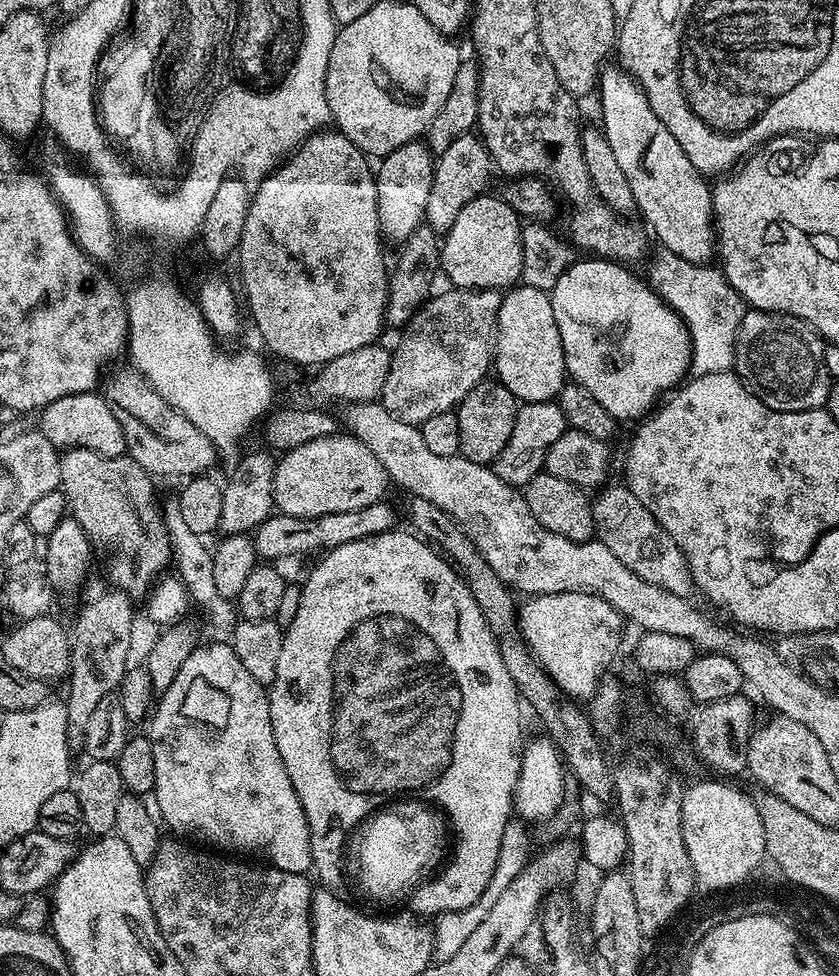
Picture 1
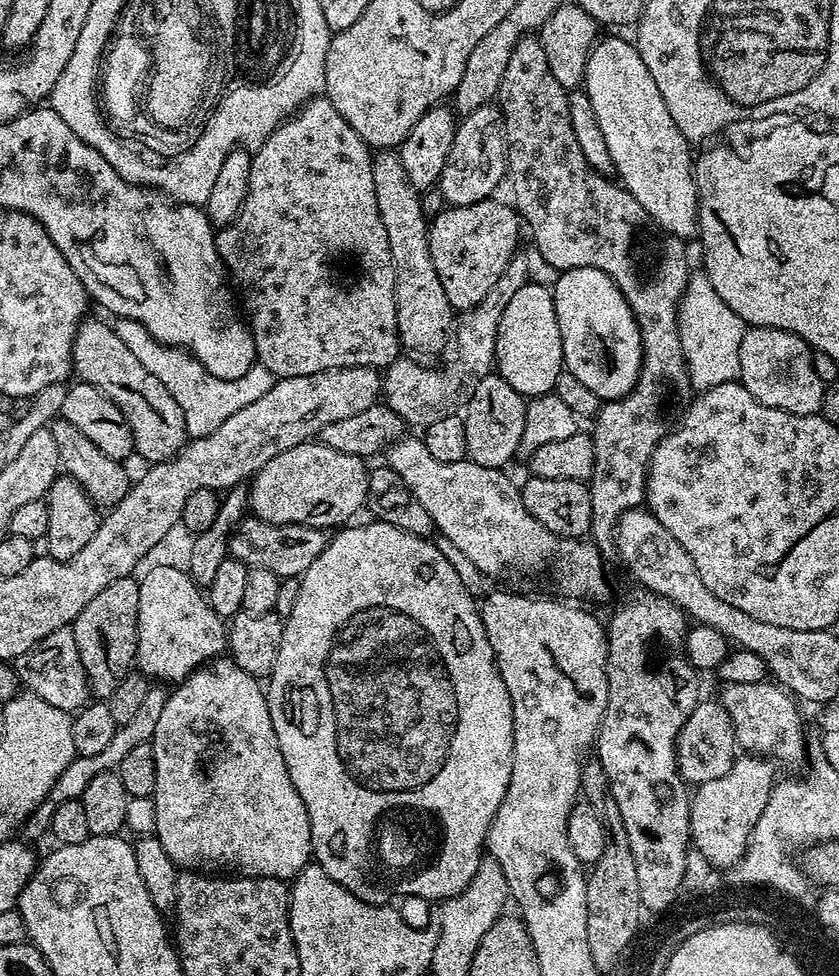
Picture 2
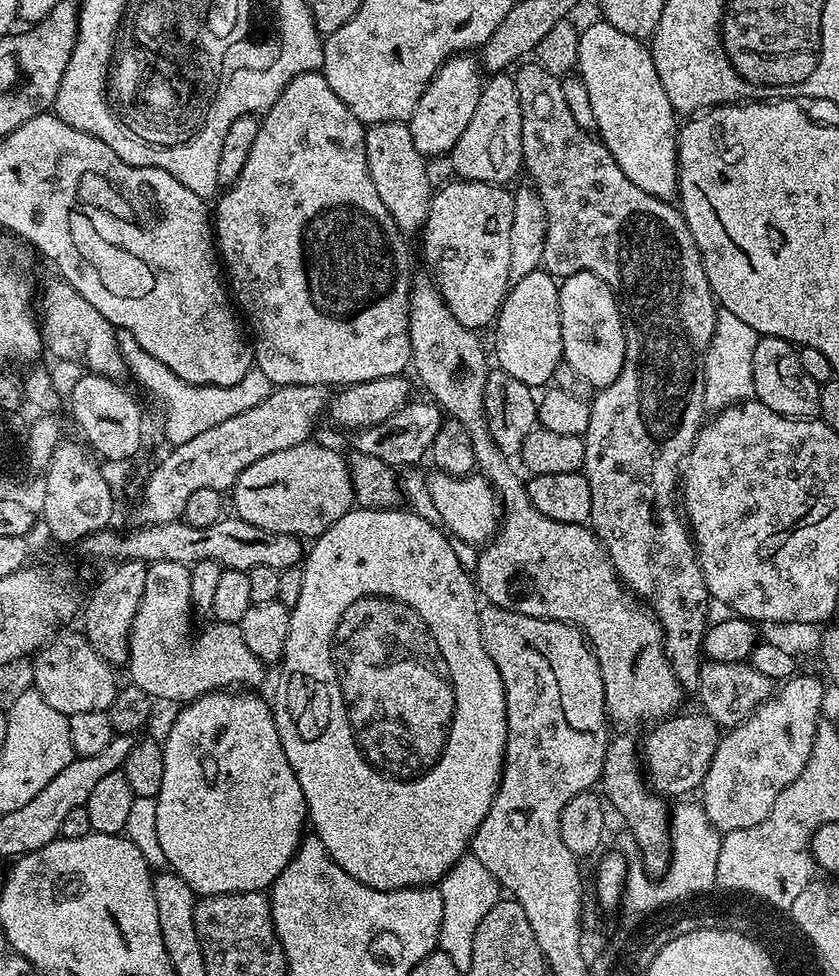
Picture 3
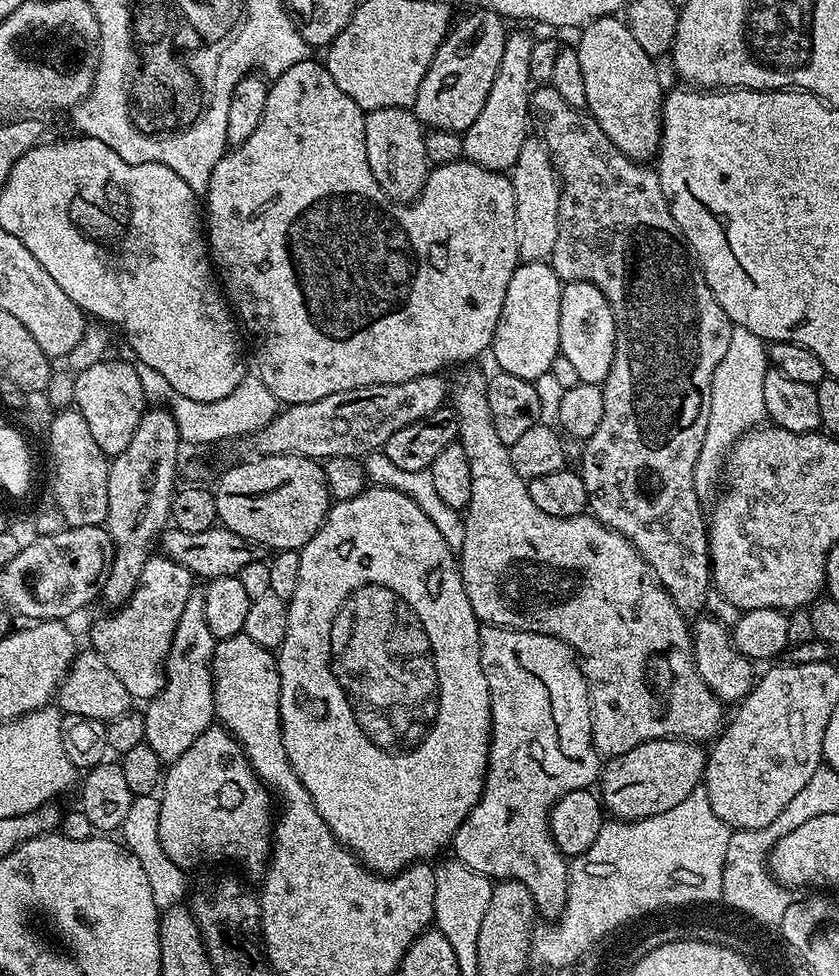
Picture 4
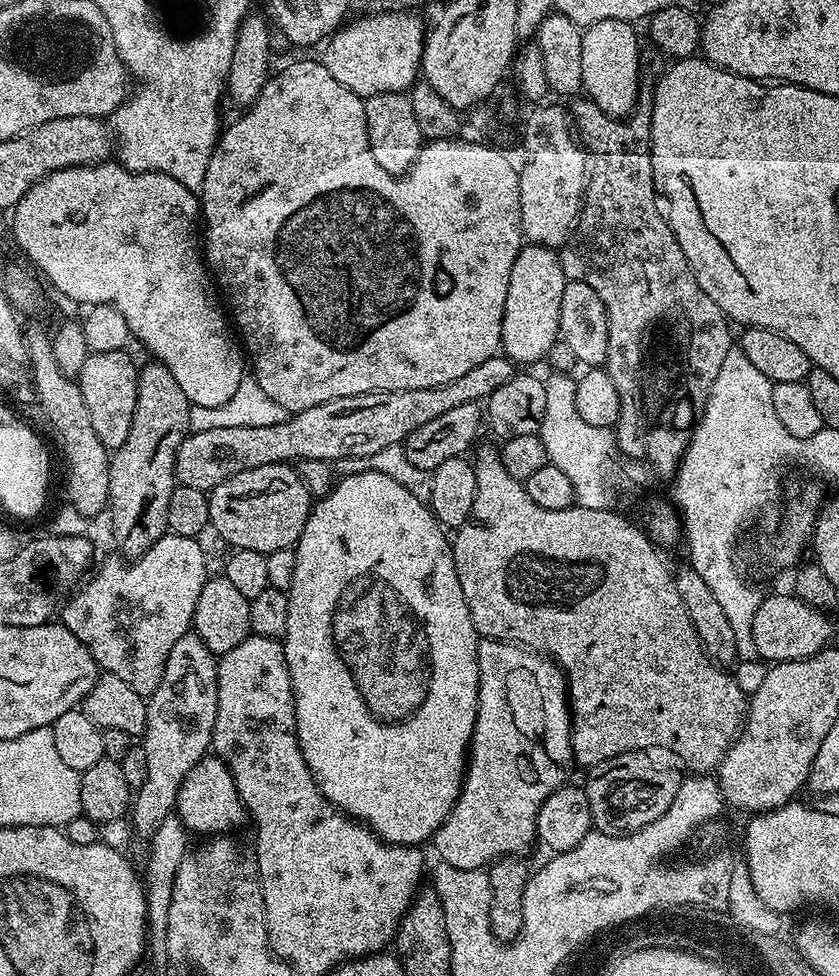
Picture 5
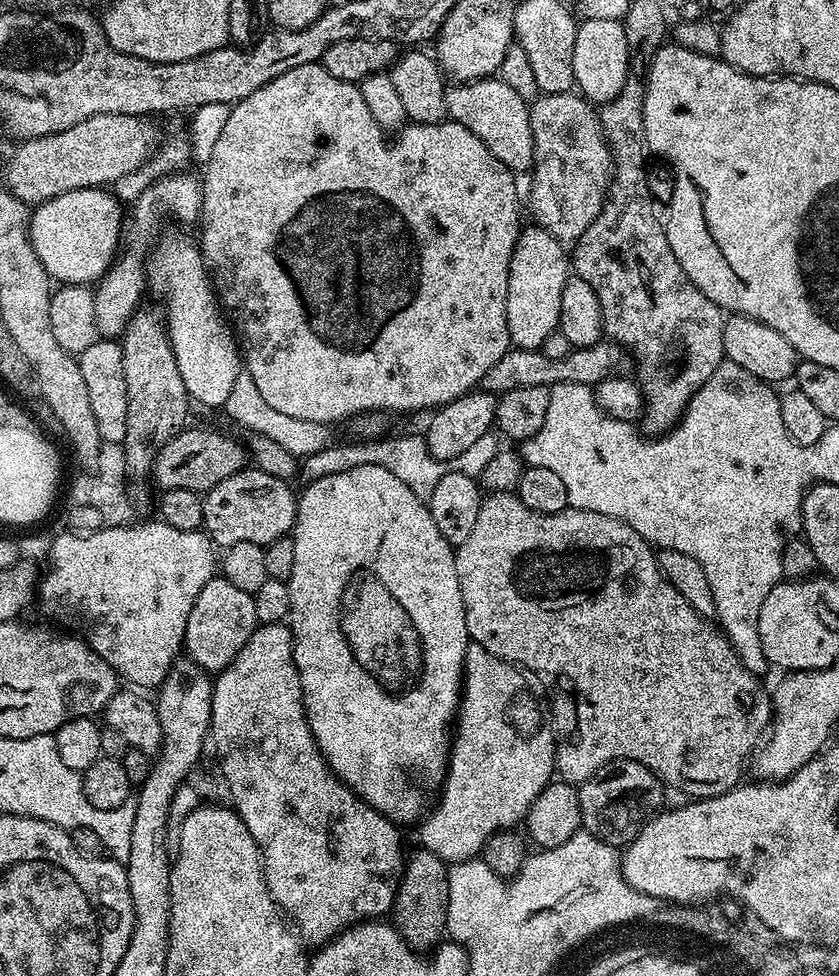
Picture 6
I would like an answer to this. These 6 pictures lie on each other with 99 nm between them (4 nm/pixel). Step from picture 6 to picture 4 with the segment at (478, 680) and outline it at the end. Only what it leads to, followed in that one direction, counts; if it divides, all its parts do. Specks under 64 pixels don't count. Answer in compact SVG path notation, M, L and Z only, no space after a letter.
M484 624L480 630L480 657L482 658L482 674L486 674L486 686L492 695L492 743L488 745L488 772L484 775L484 789L478 798L478 802L470 810L470 814L458 826L458 830L452 835L450 845L455 859L462 861L470 870L481 872L483 876L493 881L517 880L522 882L530 890L530 894L536 903L537 913L541 917L552 916L559 918L564 914L564 907L568 905L568 866L569 861L560 853L554 838L548 829L548 816L552 808L566 794L583 788L591 789L599 781L602 767L602 757L596 751L592 741L592 707L588 701L588 683L582 674L578 657L572 651L570 645L553 636L527 632L517 628L499 628L497 624Z

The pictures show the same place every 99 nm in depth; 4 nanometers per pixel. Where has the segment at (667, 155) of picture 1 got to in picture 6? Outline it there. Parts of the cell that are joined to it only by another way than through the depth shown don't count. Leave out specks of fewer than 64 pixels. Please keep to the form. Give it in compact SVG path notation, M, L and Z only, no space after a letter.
M594 18L577 27L574 38L574 78L579 95L599 106L620 93L628 77L626 30L619 20Z

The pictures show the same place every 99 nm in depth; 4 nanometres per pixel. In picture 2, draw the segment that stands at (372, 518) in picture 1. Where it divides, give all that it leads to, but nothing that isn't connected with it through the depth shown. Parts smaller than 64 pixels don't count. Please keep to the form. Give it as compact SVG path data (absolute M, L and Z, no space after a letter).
M245 518L228 537L228 556L241 560L249 568L265 568L281 578L303 576L306 569L322 554L330 536L325 529L301 524L271 524L265 520Z

